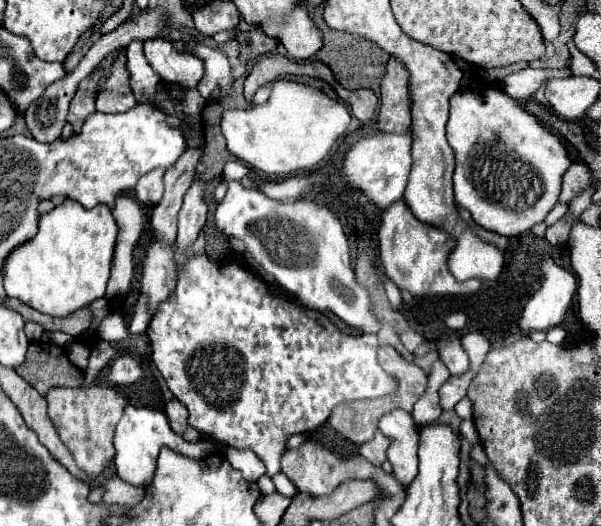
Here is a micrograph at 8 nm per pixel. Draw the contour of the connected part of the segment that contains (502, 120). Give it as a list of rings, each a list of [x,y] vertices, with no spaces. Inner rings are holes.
[[[488,88],[484,92],[458,90],[450,98],[450,118],[446,124],[446,138],[454,150],[454,196],[456,202],[466,208],[474,222],[484,230],[496,232],[500,236],[518,236],[528,232],[534,224],[542,222],[550,208],[558,202],[560,178],[570,164],[570,158],[560,144],[560,140],[550,134],[540,122],[520,108],[520,102],[508,96],[504,90]]]

